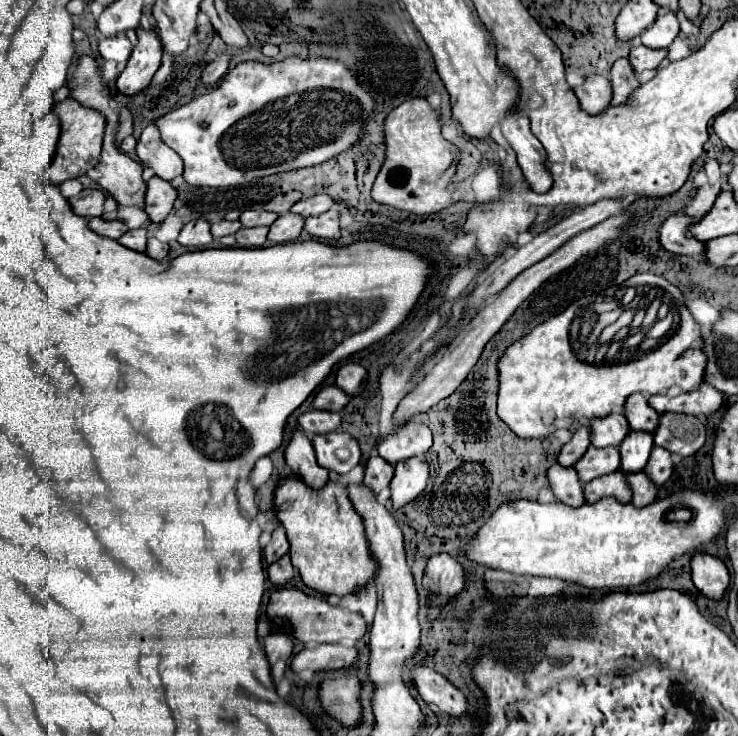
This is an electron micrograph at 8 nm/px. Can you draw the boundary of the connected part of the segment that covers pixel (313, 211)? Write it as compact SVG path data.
M316 194L316 196L302 198L300 202L296 202L292 206L292 212L308 218L308 216L318 216L318 214L330 210L332 206L334 206L334 200L328 194Z

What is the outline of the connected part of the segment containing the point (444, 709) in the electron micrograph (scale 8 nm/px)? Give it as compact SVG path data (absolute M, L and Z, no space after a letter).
M416 666L412 672L412 682L418 688L422 700L426 704L434 704L442 714L460 718L468 712L468 698L464 692L436 670Z

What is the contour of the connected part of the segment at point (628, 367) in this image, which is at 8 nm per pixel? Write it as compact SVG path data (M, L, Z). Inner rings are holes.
M650 273L637 274L620 287L637 287L650 285L659 287L665 291L664 300L668 300L672 312L676 312L676 326L674 326L674 336L664 340L656 350L650 350L646 354L639 353L635 348L630 352L630 358L626 364L614 364L614 366L596 366L596 364L586 364L580 362L570 346L570 326L572 326L572 308L568 308L562 314L556 314L552 318L548 318L548 322L542 322L540 326L536 326L536 330L532 330L532 334L528 334L528 338L522 338L518 342L514 342L504 356L500 358L498 366L500 366L500 390L498 390L498 412L500 418L512 428L514 434L518 434L518 438L546 438L550 434L554 434L554 430L558 428L570 428L576 420L592 420L592 418L604 418L616 410L622 410L628 396L636 394L636 392L644 392L648 396L654 394L667 394L670 390L671 397L681 392L692 392L696 390L703 381L704 370L706 367L707 357L700 347L702 334L700 334L700 324L694 320L694 316L690 314L690 310L684 304L684 294L669 283L663 277Z

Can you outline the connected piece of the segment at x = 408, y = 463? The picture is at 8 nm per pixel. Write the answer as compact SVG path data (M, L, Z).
M408 458L396 464L396 474L390 482L394 510L416 500L428 486L430 468L420 458Z

